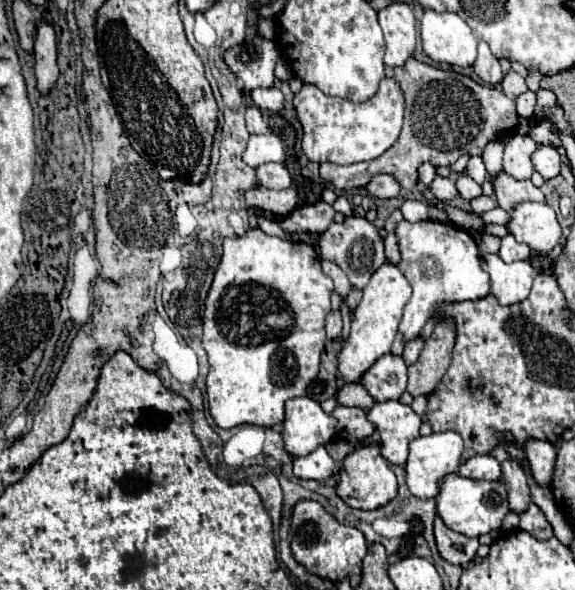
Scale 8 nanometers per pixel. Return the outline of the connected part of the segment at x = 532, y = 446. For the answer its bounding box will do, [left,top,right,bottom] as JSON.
[525,439,557,487]

